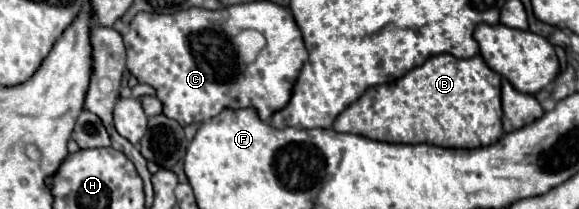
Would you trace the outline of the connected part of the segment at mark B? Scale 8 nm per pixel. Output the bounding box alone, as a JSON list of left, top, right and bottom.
[336,54,502,148]

